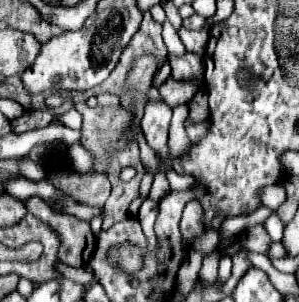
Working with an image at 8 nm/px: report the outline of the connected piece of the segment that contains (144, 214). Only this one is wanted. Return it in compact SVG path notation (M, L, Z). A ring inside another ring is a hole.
M146 199L138 213L138 220L141 224L142 230L147 238L147 249L155 249L157 241L155 241L154 223L158 215L158 204L150 199Z

